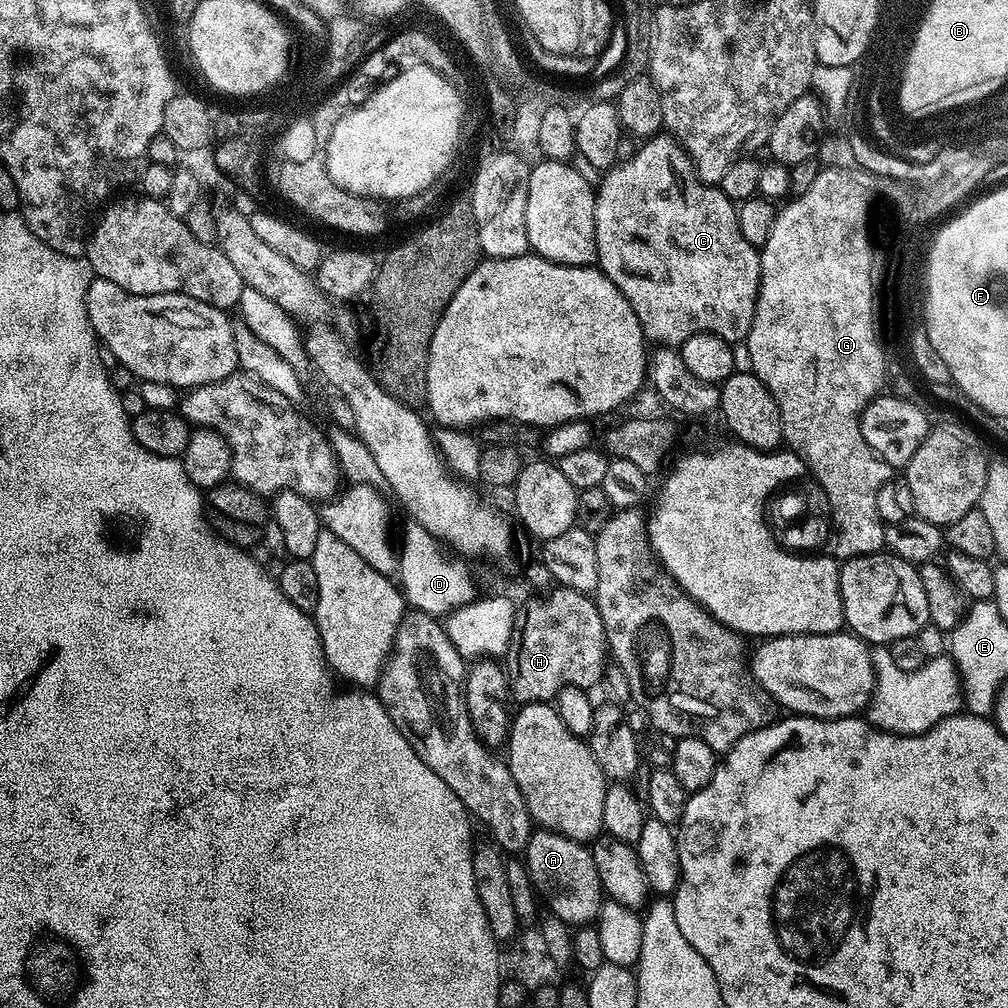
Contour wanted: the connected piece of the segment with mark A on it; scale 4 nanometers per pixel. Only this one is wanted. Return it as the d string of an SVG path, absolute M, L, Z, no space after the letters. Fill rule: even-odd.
M547 830L533 831L528 840L528 847L522 853L522 859L528 863L528 876L532 879L532 884L541 892L548 896L547 907L557 915L562 922L569 926L588 926L600 915L600 905L605 903L604 887L600 884L598 870L594 866L594 858L591 851L581 841L571 840L557 832Z

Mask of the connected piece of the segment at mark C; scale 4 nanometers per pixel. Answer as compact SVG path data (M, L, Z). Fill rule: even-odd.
M657 134L647 137L641 144L644 145L629 160L621 159L615 166L607 169L603 173L604 181L595 189L596 259L600 271L610 278L610 282L614 282L614 286L618 286L618 290L622 290L626 302L634 306L634 314L638 314L638 322L642 326L645 337L653 345L679 346L686 342L686 338L699 332L713 332L729 342L747 341L748 331L754 322L756 299L760 293L760 253L757 245L746 242L746 238L742 238L742 230L738 230L737 205L720 187L701 180L696 167L692 165L692 157L675 135Z

